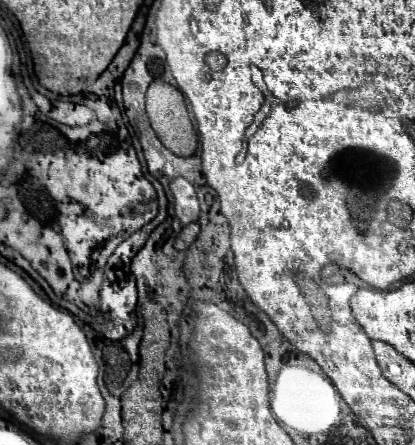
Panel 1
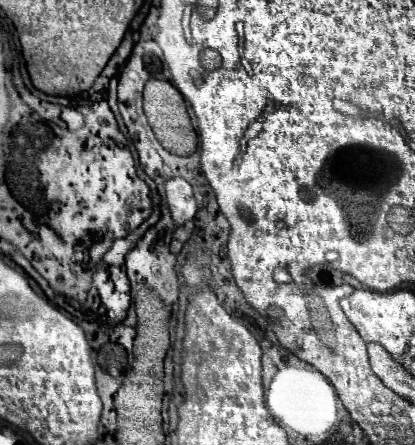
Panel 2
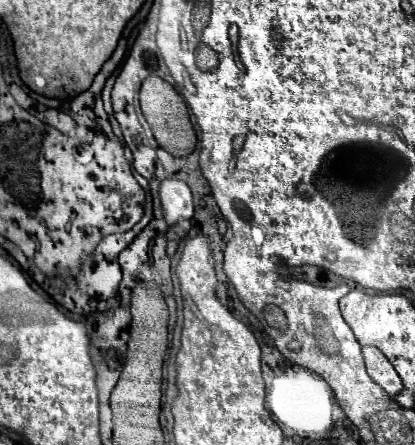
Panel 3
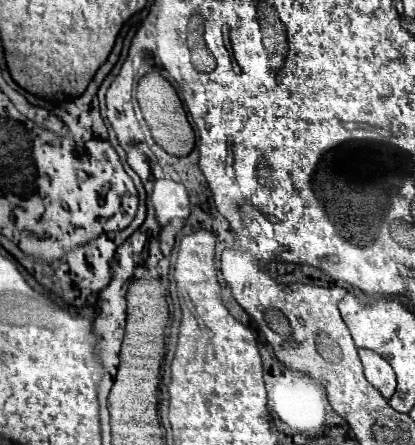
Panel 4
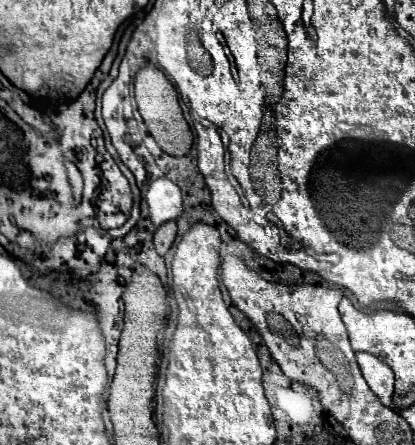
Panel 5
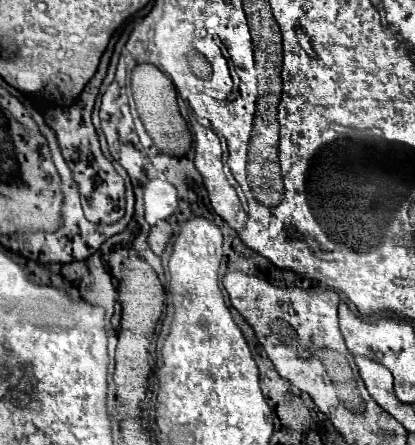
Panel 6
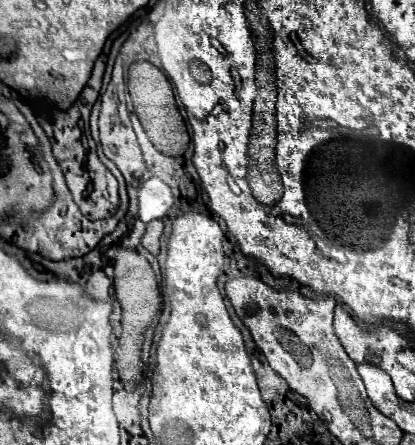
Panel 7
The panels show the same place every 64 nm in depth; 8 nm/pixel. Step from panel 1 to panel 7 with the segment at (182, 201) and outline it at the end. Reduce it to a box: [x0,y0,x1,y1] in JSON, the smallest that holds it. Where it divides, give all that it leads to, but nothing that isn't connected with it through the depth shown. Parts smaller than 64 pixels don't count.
[138,176,174,222]

